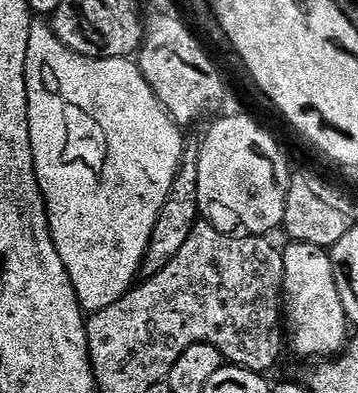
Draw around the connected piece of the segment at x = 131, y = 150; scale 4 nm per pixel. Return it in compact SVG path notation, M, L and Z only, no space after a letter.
M38 17L31 22L28 33L28 53L26 54L26 88L28 89L28 133L30 148L34 158L34 172L46 202L46 216L50 222L50 236L56 245L56 253L60 253L60 261L64 261L64 269L68 269L68 277L74 286L74 292L83 312L93 313L100 309L108 309L108 305L116 305L120 297L135 286L142 269L142 258L152 237L152 229L158 220L160 209L164 209L164 197L168 197L168 189L172 189L172 181L178 172L180 157L184 150L183 128L175 123L170 114L162 107L162 102L142 76L137 62L129 58L103 59L81 55L58 42L54 36L54 28L45 18Z

